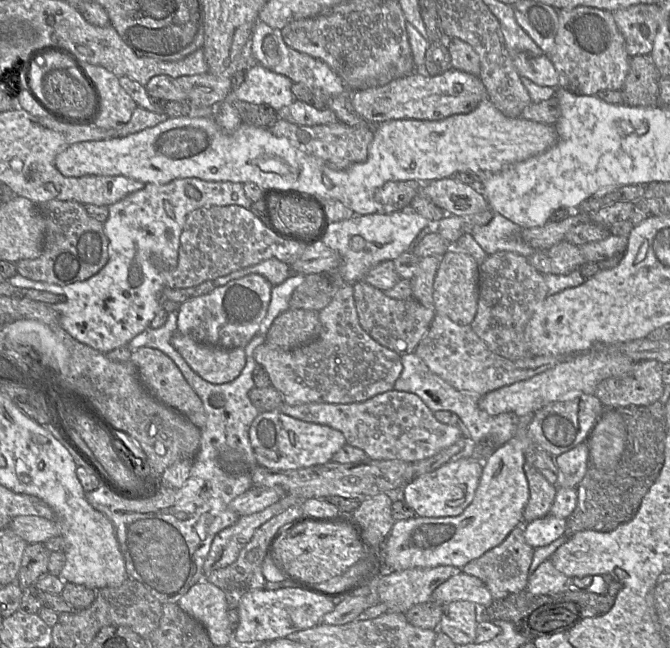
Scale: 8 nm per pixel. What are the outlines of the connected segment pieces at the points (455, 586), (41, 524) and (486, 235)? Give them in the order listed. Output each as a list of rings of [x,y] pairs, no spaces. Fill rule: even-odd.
[[[462,571],[439,585],[432,593],[431,600],[440,604],[454,601],[469,601],[488,607],[494,601],[489,589],[477,577]]]
[[[17,516],[7,527],[27,544],[44,543],[60,535],[60,526],[56,521],[37,516]]]
[[[494,212],[490,222],[472,228],[469,233],[488,255],[510,251],[528,257],[538,249],[523,240],[521,236],[523,229],[526,228]]]

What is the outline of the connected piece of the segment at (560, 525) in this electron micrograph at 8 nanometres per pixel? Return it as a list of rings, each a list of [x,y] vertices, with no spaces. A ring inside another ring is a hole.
[[[546,515],[523,524],[526,542],[534,549],[547,546],[562,537],[566,530],[566,519]]]

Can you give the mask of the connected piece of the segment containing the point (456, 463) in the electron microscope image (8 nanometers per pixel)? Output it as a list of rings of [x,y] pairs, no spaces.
[[[460,456],[406,484],[403,487],[404,501],[419,517],[458,516],[473,501],[482,471],[483,462],[480,459]]]

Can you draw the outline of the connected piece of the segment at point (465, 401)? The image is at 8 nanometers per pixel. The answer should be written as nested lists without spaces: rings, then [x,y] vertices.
[[[414,352],[402,355],[401,363],[402,371],[394,383],[393,390],[416,394],[432,412],[446,410],[455,413],[467,429],[467,437],[465,438],[469,444],[477,444],[483,440],[491,440],[494,444],[494,450],[497,450],[516,433],[519,417],[514,413],[489,415],[478,406],[482,395],[457,390],[441,377],[434,374],[426,363]]]

